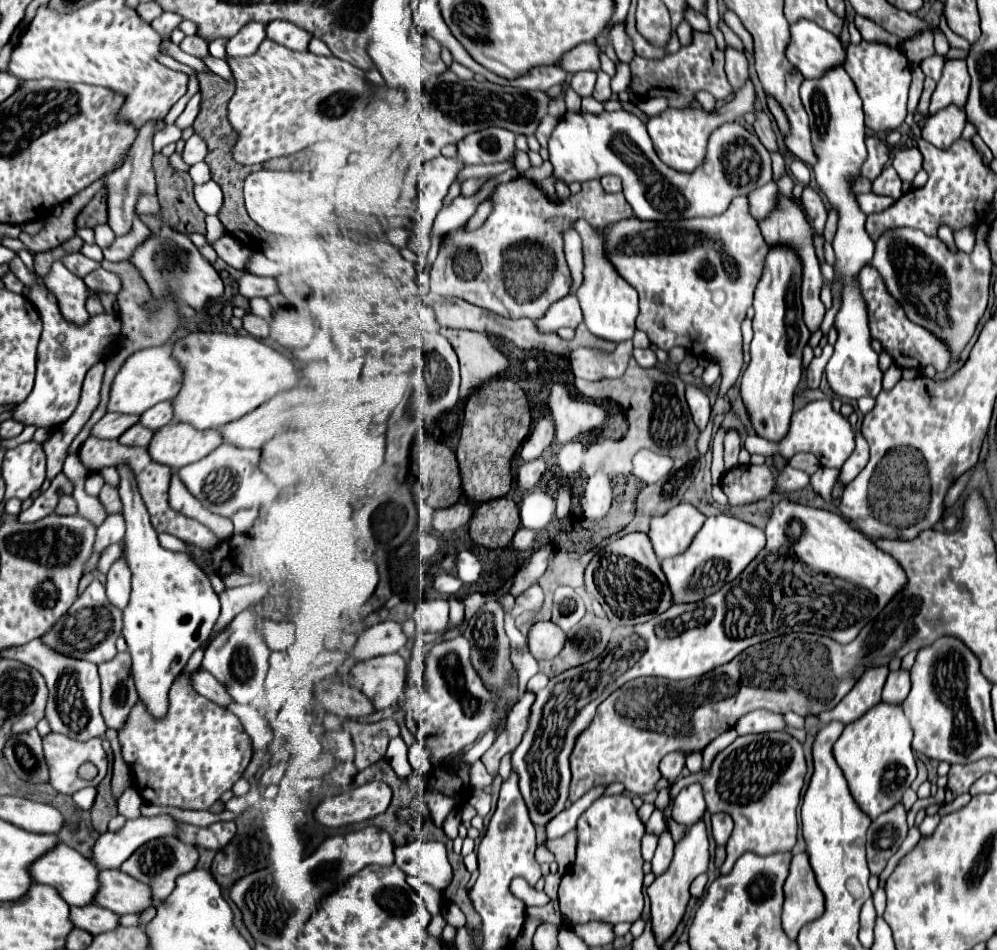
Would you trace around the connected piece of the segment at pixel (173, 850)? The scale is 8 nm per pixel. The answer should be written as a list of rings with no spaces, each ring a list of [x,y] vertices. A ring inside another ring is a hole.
[[[164,836],[160,840],[152,840],[144,846],[140,846],[122,866],[120,870],[144,884],[150,886],[152,890],[152,902],[154,904],[160,904],[164,898],[168,898],[168,894],[174,890],[176,886],[176,878],[194,870],[198,862],[198,852],[194,846],[188,846],[184,842],[180,842],[178,838],[172,838],[172,836]]]

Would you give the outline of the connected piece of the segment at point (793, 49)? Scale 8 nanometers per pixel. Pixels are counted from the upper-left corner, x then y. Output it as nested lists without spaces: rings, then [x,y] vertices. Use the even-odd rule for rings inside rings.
[[[800,20],[800,22],[796,22],[796,24],[790,26],[790,32],[792,32],[792,38],[788,42],[786,56],[804,74],[804,78],[822,78],[828,70],[844,64],[846,50],[842,48],[840,40],[834,34],[826,32],[824,28],[816,26],[814,22]]]

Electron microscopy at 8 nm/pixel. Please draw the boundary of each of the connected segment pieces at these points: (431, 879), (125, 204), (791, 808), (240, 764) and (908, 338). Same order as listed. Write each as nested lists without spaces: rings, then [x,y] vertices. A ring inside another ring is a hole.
[[[418,838],[394,848],[394,864],[408,876],[418,876],[436,890],[444,890],[452,880],[452,866],[442,842]]]
[[[150,120],[146,122],[140,130],[138,130],[138,138],[132,144],[126,162],[114,170],[112,174],[108,174],[106,178],[106,186],[108,186],[108,224],[114,230],[116,236],[124,236],[130,232],[132,228],[132,220],[136,214],[136,202],[142,194],[156,194],[156,182],[154,182],[154,174],[152,174],[152,136],[156,130],[158,120]]]
[[[786,732],[738,736],[714,758],[710,770],[704,774],[704,780],[702,770],[698,774],[690,774],[688,782],[702,784],[708,810],[726,810],[734,818],[734,830],[726,844],[728,856],[720,866],[722,874],[728,874],[744,852],[768,856],[792,850],[798,832],[796,808],[804,776],[806,760],[802,746]]]
[[[178,676],[174,686],[170,688],[168,698],[170,698],[170,710],[168,710],[164,722],[152,724],[146,718],[146,712],[138,702],[134,706],[124,730],[118,732],[120,744],[122,744],[122,754],[134,776],[134,788],[150,804],[178,806],[178,808],[186,808],[186,810],[208,810],[214,802],[220,800],[220,796],[224,792],[228,792],[234,786],[234,782],[246,770],[246,766],[252,758],[252,740],[244,732],[240,720],[234,714],[230,714],[228,710],[210,702],[208,698],[196,694],[190,686],[188,676]]]
[[[866,265],[858,274],[858,278],[860,278],[860,288],[862,288],[862,294],[864,294],[864,300],[868,306],[872,338],[876,338],[884,346],[884,350],[894,358],[894,364],[898,368],[914,368],[914,370],[934,366],[938,374],[944,372],[948,366],[948,360],[950,360],[946,346],[938,338],[932,338],[932,334],[928,334],[928,330],[912,324],[904,316],[904,310],[900,310],[900,304],[888,294],[888,290],[884,290],[884,282],[882,282],[879,272],[871,265]]]

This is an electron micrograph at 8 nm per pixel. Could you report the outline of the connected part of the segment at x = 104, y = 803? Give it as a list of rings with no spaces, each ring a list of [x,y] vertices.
[[[105,738],[102,741],[103,748],[108,757],[109,768],[107,775],[104,778],[104,782],[98,784],[98,794],[96,794],[96,800],[90,808],[90,820],[92,820],[92,828],[96,832],[106,832],[106,826],[110,822],[110,818],[114,818],[118,814],[116,810],[116,802],[112,802],[112,792],[111,792],[111,779],[112,779],[112,766],[113,766],[113,752],[111,745]]]

